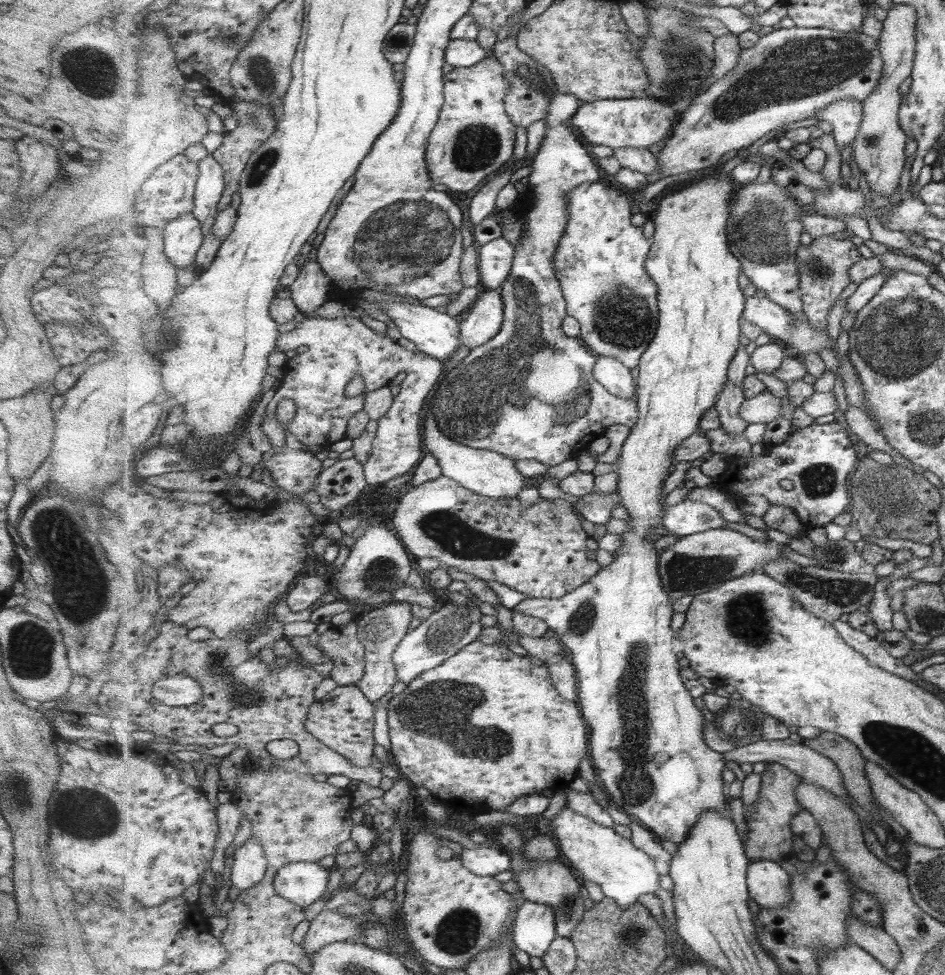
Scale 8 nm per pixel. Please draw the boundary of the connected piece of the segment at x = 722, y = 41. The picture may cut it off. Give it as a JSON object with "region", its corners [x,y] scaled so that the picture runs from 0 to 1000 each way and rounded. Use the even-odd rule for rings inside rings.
{"region":[[[777,34],[759,39],[759,42],[757,42],[757,67],[754,67],[748,83],[742,87],[740,96],[754,88],[756,84],[765,82],[776,70],[781,68],[782,58],[786,52],[786,49],[782,47],[781,43],[782,37]]]}

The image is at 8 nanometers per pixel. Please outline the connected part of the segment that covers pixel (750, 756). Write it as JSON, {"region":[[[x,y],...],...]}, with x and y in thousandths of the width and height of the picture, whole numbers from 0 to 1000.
{"region":[[[837,757],[829,759],[802,759],[799,762],[793,762],[784,766],[778,766],[776,769],[766,771],[769,775],[769,781],[776,781],[784,785],[786,783],[800,783],[805,782],[812,783],[823,783],[835,790],[841,791],[850,800],[856,804],[863,804],[867,807],[883,812],[883,815],[890,817],[896,824],[896,817],[894,813],[896,811],[895,805],[893,804],[892,793],[886,787],[886,784],[876,777],[872,773],[865,771],[860,766],[854,765],[851,761],[842,761]]]}

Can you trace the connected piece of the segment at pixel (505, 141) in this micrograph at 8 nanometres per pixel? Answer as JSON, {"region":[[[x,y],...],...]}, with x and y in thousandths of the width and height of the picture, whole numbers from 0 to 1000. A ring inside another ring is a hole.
{"region":[[[516,57],[507,67],[498,70],[481,69],[471,77],[472,107],[452,149],[452,166],[457,184],[462,189],[470,189],[479,197],[505,197],[515,187],[515,178],[524,178],[530,172],[534,174],[543,164],[547,128],[535,114],[535,98],[540,94],[537,72],[526,58]]]}

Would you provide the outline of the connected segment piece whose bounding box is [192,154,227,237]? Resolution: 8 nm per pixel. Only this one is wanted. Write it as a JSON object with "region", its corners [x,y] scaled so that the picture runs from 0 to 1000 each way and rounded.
{"region":[[[224,158],[218,159],[212,166],[212,179],[205,199],[206,213],[203,218],[212,226],[216,243],[224,239],[231,219],[232,207],[238,197],[236,171]]]}

